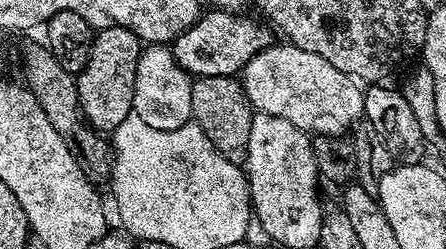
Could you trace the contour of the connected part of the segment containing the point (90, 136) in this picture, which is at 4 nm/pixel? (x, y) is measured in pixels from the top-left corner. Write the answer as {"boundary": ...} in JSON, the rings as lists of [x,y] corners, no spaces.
{"boundary":[[[43,44],[26,46],[20,57],[24,60],[23,84],[32,92],[34,99],[38,99],[38,107],[46,111],[46,119],[50,119],[54,131],[62,135],[66,147],[70,147],[76,154],[85,173],[97,173],[98,176],[107,178],[110,173],[110,145],[84,118],[76,90],[77,78],[70,71],[66,71],[66,67],[59,65],[52,57],[52,52]]]}

